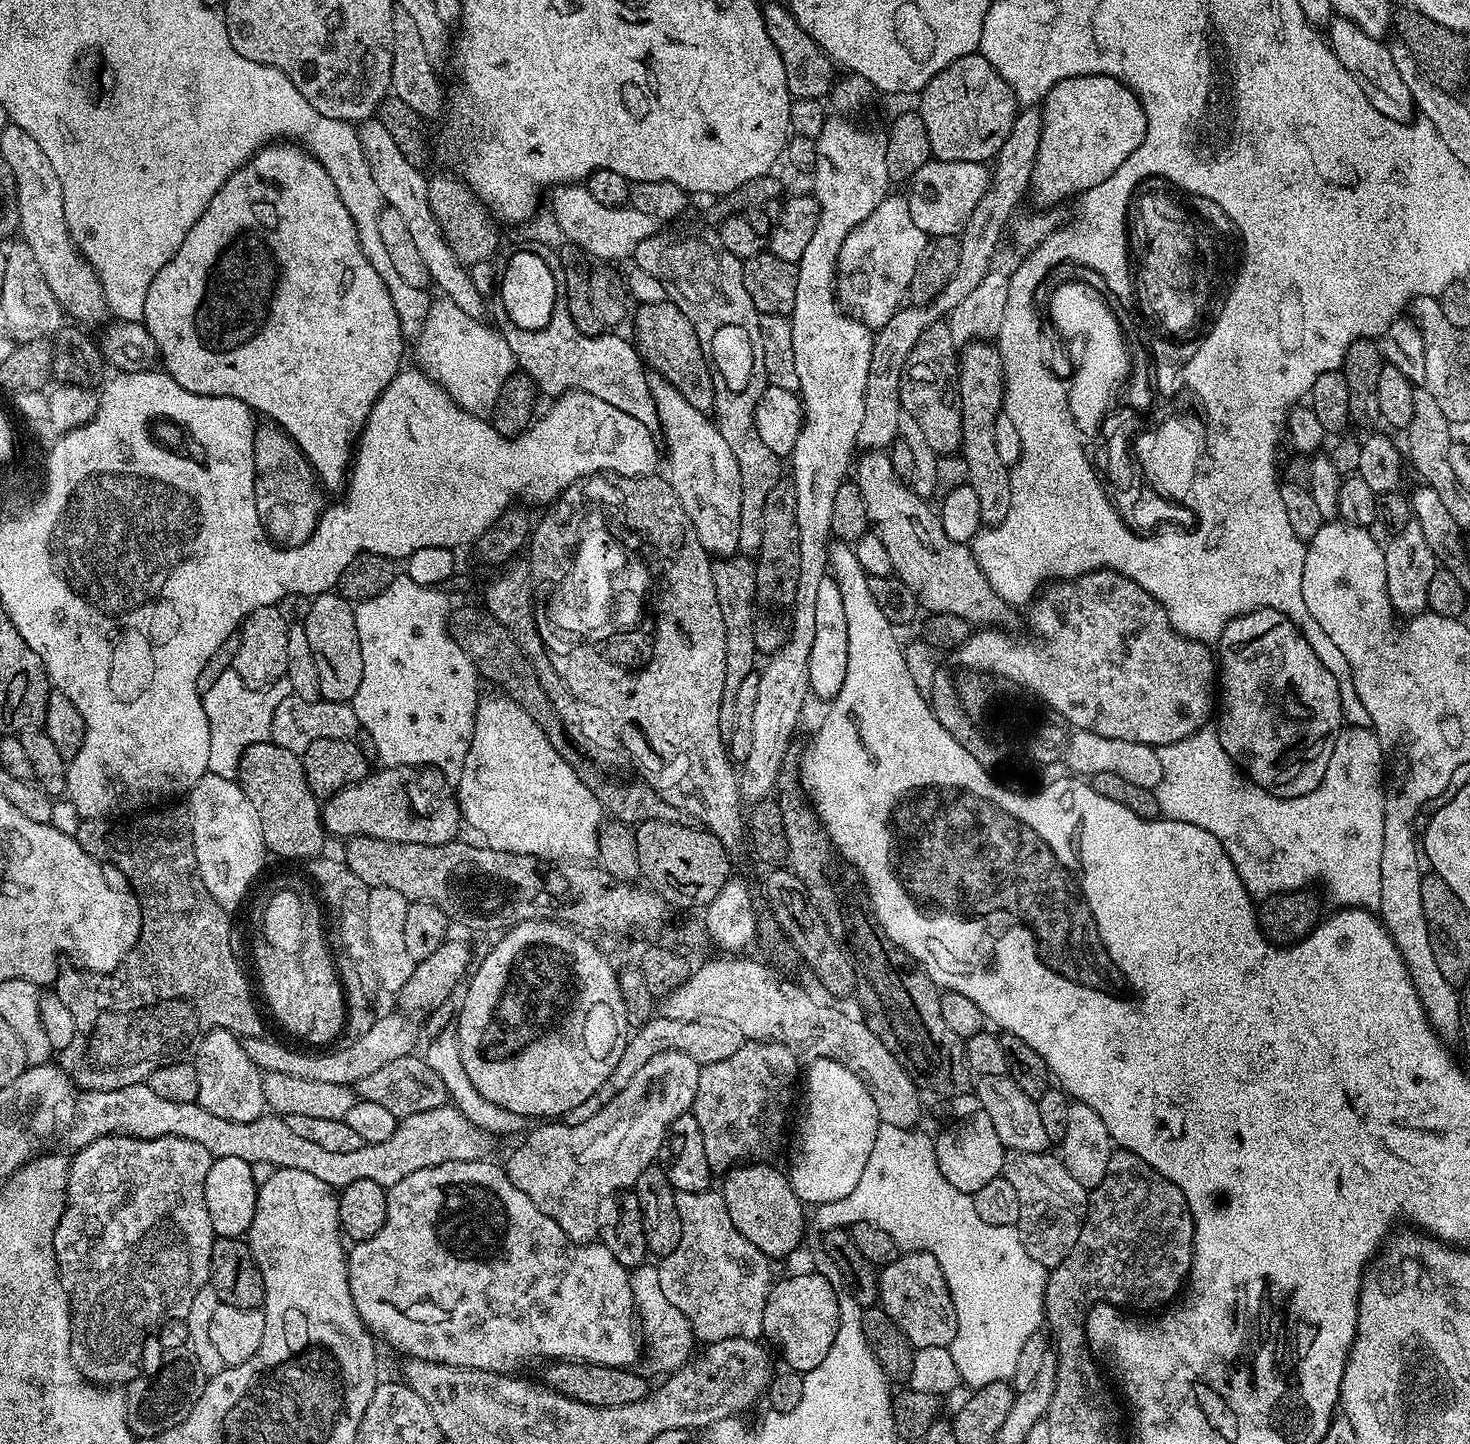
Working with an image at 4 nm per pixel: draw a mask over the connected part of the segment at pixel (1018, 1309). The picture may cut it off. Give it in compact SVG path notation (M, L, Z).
M881 1123L879 1127L876 1141L873 1144L871 1141L864 1157L864 1169L862 1178L858 1178L858 1186L854 1186L846 1198L838 1198L838 1202L819 1205L815 1209L817 1226L820 1230L827 1230L862 1223L877 1224L886 1230L886 1234L890 1234L890 1238L894 1238L900 1249L934 1254L942 1266L942 1274L956 1307L958 1330L950 1347L961 1381L969 1384L972 1390L990 1382L1011 1381L1022 1346L1026 1346L1026 1340L1041 1331L1045 1323L1044 1291L1048 1285L1049 1269L1026 1254L1019 1231L1014 1230L1013 1226L990 1226L990 1222L982 1222L969 1193L946 1182L938 1166L936 1146L931 1135L928 1137L921 1130L886 1123Z

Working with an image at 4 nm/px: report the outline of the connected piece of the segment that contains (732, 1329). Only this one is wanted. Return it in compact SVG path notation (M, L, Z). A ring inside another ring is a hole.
M719 1191L676 1192L676 1209L682 1222L682 1238L669 1256L663 1257L658 1264L658 1282L662 1282L662 1291L671 1304L678 1306L692 1327L692 1335L697 1341L704 1340L705 1345L726 1338L746 1338L755 1340L763 1333L763 1310L766 1308L768 1292L774 1283L769 1257L746 1242L738 1234L738 1226L730 1222L726 1202Z

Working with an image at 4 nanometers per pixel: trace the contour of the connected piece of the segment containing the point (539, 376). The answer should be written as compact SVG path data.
M568 312L564 315L564 328L530 330L530 334L514 334L510 328L502 335L515 356L515 363L528 373L543 395L545 392L548 398L555 398L569 390L594 394L596 398L602 398L602 402L618 406L622 414L638 418L638 422L645 424L653 434L660 432L658 406L650 392L646 364L631 339L623 340L609 334L582 334Z

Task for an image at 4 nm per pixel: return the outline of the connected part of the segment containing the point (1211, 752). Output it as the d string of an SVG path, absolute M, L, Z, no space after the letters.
M1215 727L1199 728L1186 739L1159 749L1162 778L1154 789L1161 813L1169 820L1190 822L1202 826L1226 850L1238 878L1253 898L1276 896L1280 892L1298 892L1307 889L1317 880L1328 891L1336 906L1379 909L1382 898L1382 826L1384 825L1385 789L1380 789L1380 775L1386 772L1386 753L1376 733L1364 728L1348 728L1337 735L1330 762L1322 782L1310 794L1294 798L1272 796L1262 790L1222 750L1219 731Z

